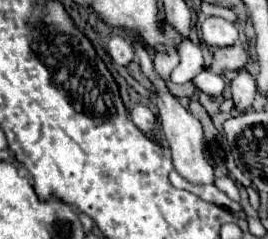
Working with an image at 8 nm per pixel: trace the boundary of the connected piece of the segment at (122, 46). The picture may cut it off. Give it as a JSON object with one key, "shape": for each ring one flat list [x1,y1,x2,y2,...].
{"shape":[[113,35,107,43,107,51,111,55,111,59,117,63,117,65,129,65,133,59,135,59,135,49,129,41,125,41,123,37,119,35]]}

